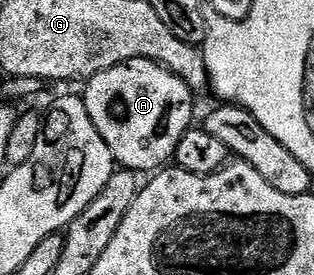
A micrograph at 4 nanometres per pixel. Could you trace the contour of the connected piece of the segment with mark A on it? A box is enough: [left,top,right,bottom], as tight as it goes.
[83,58,195,174]

